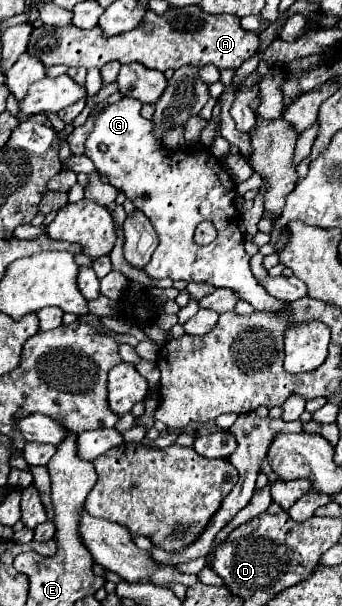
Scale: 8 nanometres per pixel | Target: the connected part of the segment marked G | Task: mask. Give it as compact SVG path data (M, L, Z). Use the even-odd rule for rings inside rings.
M123 97L121 101L107 105L97 117L95 117L95 127L89 133L85 141L85 155L95 163L95 169L99 175L107 177L107 181L125 193L125 197L135 205L135 209L143 211L145 217L153 223L157 235L159 235L159 245L145 267L145 271L155 277L155 279L173 279L173 281L195 281L195 283L209 283L213 287L223 287L231 289L233 293L239 295L239 299L247 301L255 311L263 313L287 313L291 307L285 301L279 301L265 293L265 289L259 285L255 275L249 269L249 255L243 249L243 235L237 229L237 219L239 213L233 205L235 199L235 185L225 171L223 163L207 149L195 147L191 151L169 151L157 141L153 135L153 123L149 119L141 117L141 103L129 97ZM105 143L107 151L99 151L97 145ZM197 221L211 221L217 229L217 237L209 245L197 245L193 241L193 231L197 227Z

